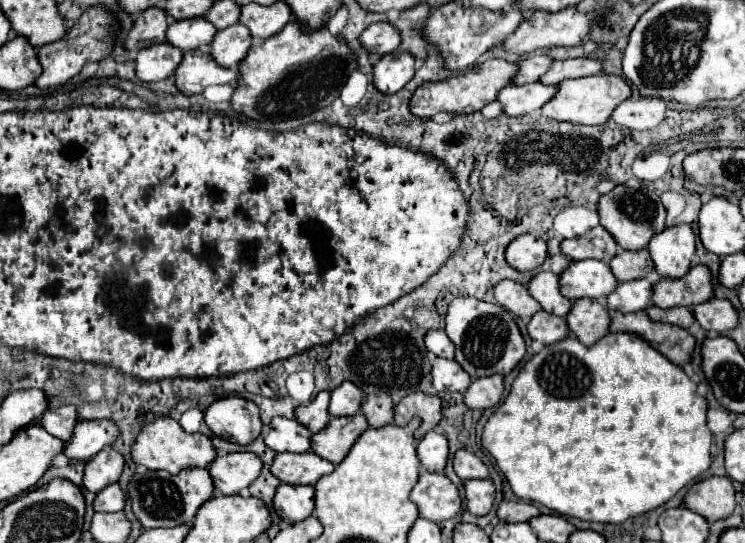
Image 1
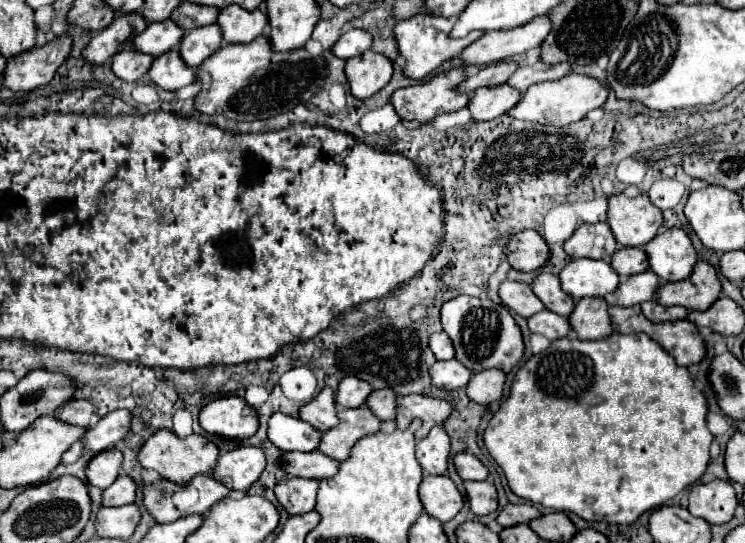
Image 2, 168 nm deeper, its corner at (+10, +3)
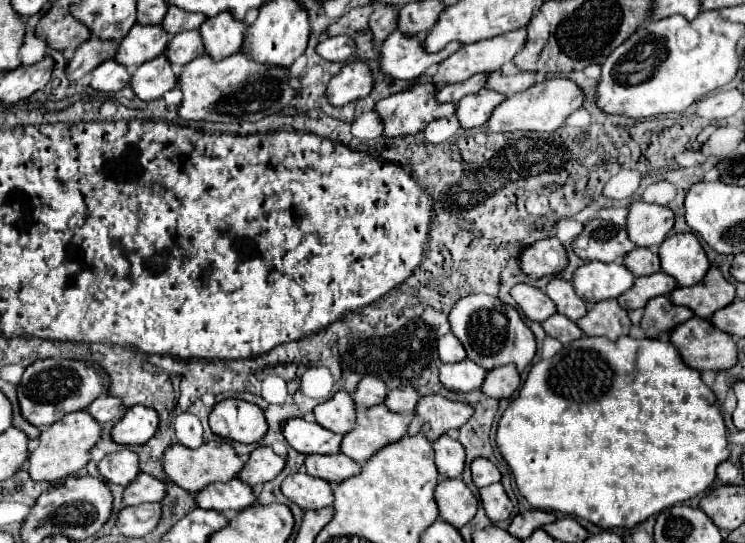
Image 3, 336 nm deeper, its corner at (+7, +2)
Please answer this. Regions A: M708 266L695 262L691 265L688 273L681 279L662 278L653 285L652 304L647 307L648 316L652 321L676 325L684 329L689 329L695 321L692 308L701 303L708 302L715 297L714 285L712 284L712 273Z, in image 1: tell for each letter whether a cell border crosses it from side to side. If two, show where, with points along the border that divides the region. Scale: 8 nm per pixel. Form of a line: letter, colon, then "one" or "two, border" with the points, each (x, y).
A: two, border (652, 304), (660, 307), (678, 305), (691, 309)

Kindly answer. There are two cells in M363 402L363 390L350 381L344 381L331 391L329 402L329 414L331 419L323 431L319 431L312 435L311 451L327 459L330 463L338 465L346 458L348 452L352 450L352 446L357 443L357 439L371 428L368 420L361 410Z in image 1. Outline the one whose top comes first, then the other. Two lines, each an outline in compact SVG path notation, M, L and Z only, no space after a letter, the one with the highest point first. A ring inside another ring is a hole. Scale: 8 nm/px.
M344 381L331 391L330 416L350 416L361 410L363 390L350 381Z
M362 410L350 416L331 416L328 426L312 435L311 451L338 465L369 428L371 425Z

